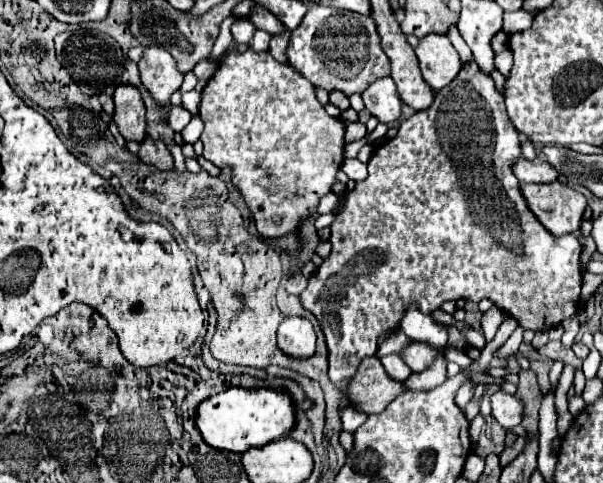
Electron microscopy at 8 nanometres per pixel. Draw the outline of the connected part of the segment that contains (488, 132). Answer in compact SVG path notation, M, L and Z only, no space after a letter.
M473 61L461 69L461 73L457 75L457 79L453 83L449 83L445 89L435 93L435 101L429 109L417 111L413 117L403 121L397 137L389 139L387 143L377 147L377 151L373 153L373 157L369 161L369 177L365 181L355 183L353 191L347 193L347 203L331 225L331 239L329 239L333 245L331 255L321 263L317 273L309 279L307 289L299 295L301 305L307 311L311 311L317 317L317 321L321 323L325 343L329 349L327 375L329 375L331 383L351 379L359 367L359 361L363 357L375 355L379 337L387 331L399 329L399 323L401 323L401 317L405 315L405 309L409 309L409 305L413 305L413 303L417 303L417 309L421 309L421 313L431 315L445 301L469 299L469 301L479 303L481 299L489 299L501 311L511 315L513 319L517 319L519 327L531 329L531 331L547 331L551 327L561 325L565 319L569 319L577 313L577 303L581 297L581 267L579 267L581 245L579 245L577 237L571 233L563 235L563 237L549 235L545 231L545 227L537 221L537 217L529 211L529 207L527 207L527 203L519 191L519 181L511 171L513 161L519 157L521 157L519 133L517 133L517 129L513 129L513 123L509 121L509 117L505 113L503 95L495 89L493 79L487 77L485 73L481 73Z

